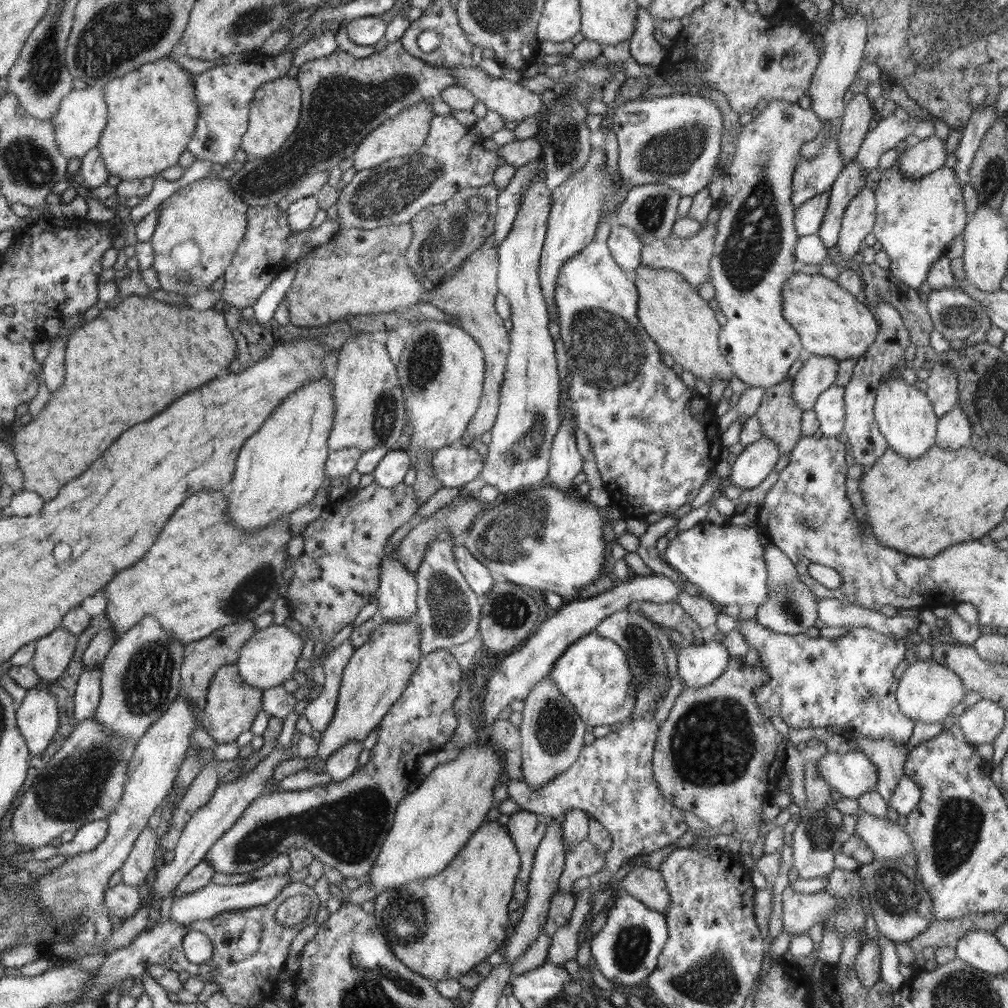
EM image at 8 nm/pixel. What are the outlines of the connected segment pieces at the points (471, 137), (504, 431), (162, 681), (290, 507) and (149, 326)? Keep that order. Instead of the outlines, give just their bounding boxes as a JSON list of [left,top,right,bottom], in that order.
[[336,114,502,230],[480,171,561,497],[95,616,185,744],[224,377,334,532],[12,295,236,500]]

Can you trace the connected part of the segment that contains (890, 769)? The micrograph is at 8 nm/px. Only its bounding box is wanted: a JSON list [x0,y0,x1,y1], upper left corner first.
[845,735,909,802]

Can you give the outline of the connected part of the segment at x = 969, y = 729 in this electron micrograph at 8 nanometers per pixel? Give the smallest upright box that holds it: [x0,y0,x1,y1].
[958,699,1005,746]

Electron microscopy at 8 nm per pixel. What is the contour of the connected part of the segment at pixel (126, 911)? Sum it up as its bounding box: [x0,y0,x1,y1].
[104,882,143,920]

